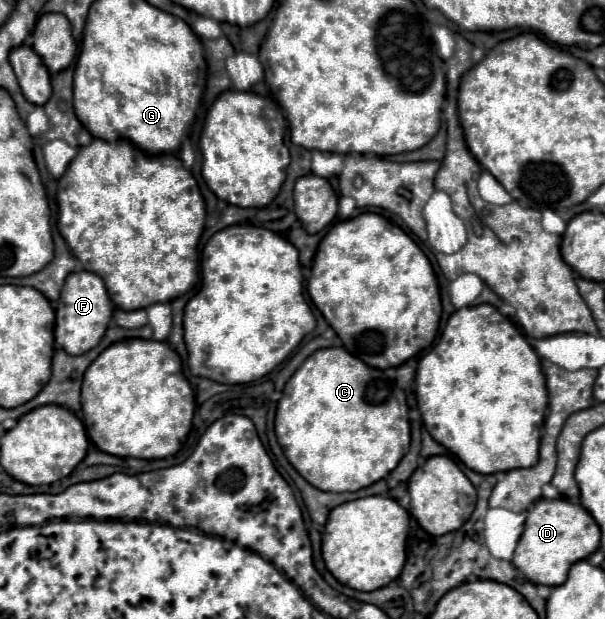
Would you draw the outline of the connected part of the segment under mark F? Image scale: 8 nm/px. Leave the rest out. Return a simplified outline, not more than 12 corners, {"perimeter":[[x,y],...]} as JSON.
{"perimeter":[[71,273],[55,343],[69,355],[99,345],[113,313],[103,279]]}

